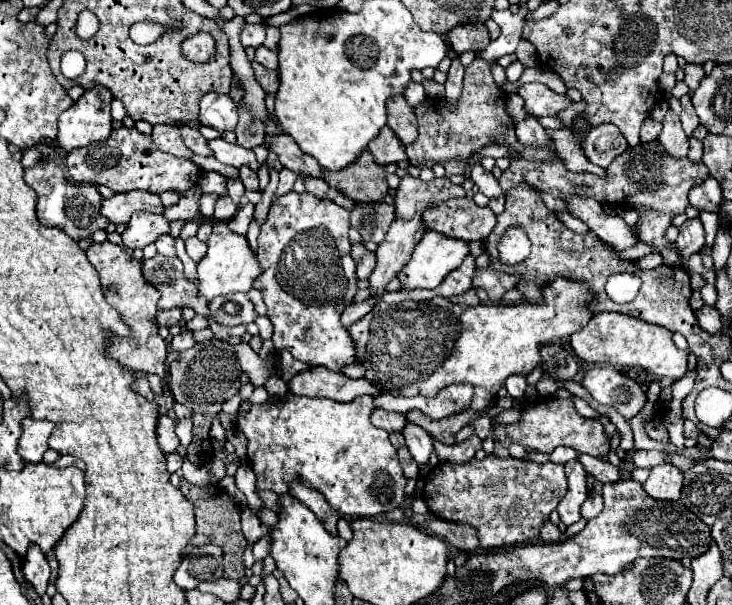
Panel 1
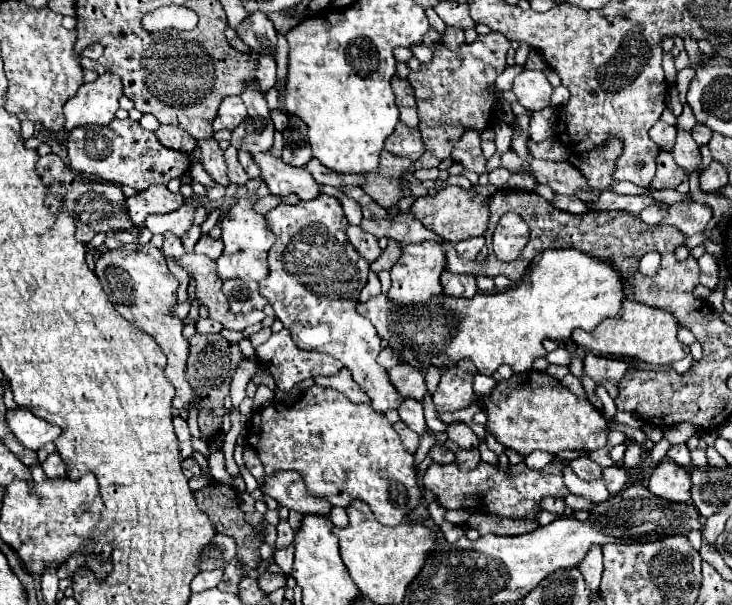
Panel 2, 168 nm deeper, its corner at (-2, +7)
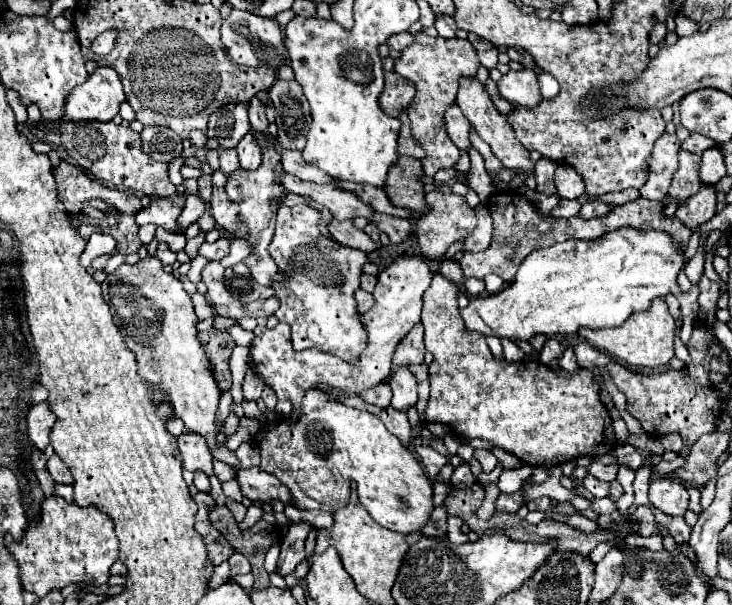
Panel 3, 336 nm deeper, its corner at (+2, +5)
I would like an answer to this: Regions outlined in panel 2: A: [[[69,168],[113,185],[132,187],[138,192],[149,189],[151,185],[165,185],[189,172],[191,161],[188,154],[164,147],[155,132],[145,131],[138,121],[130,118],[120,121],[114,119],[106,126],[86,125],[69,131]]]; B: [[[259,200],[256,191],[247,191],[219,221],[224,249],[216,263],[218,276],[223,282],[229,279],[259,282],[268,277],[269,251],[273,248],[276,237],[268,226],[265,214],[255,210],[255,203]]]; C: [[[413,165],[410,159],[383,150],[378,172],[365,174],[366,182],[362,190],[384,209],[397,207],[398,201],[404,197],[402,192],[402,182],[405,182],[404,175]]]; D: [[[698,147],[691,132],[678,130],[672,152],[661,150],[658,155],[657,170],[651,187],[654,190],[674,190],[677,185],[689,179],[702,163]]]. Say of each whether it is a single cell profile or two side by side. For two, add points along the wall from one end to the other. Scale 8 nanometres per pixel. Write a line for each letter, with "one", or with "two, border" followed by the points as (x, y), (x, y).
A: one
B: one
C: one
D: two, border (671, 152), (670, 154), (675, 164), (689, 175)

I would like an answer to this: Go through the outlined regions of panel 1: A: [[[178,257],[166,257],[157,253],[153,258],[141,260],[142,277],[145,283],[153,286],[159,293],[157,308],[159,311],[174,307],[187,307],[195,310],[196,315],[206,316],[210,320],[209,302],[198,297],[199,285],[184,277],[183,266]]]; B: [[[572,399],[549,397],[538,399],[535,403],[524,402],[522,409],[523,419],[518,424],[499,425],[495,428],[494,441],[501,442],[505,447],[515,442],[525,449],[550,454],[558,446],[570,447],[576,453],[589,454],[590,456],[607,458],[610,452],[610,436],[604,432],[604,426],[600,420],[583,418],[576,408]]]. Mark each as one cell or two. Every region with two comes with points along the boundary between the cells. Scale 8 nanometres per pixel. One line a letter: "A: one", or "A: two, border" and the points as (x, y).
A: one
B: one

